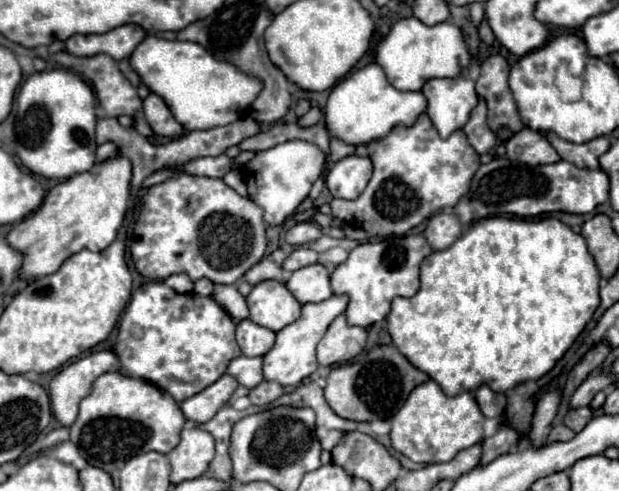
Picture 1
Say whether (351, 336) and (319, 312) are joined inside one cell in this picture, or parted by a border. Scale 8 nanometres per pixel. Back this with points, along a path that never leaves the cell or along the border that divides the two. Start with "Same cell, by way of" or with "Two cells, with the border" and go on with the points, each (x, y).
Two cells, with the border (321, 368), (316, 354), (317, 345), (325, 336), (329, 325), (339, 315), (345, 314)

